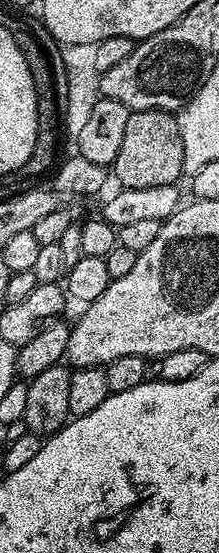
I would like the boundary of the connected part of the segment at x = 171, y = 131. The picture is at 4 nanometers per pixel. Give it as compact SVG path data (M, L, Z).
M131 111L128 126L124 129L124 141L120 144L120 153L116 153L116 161L112 165L112 175L119 179L122 187L132 189L152 189L156 185L177 184L184 172L184 141L180 137L180 125L177 114L169 111Z

